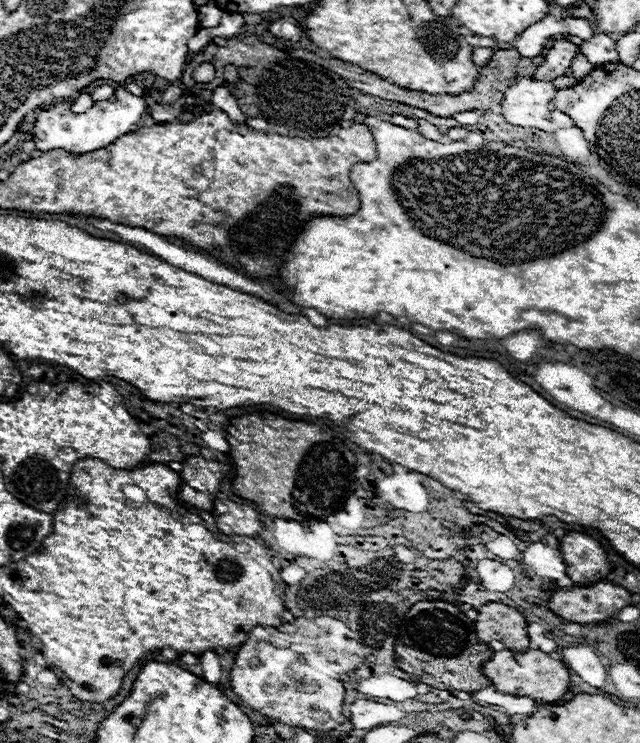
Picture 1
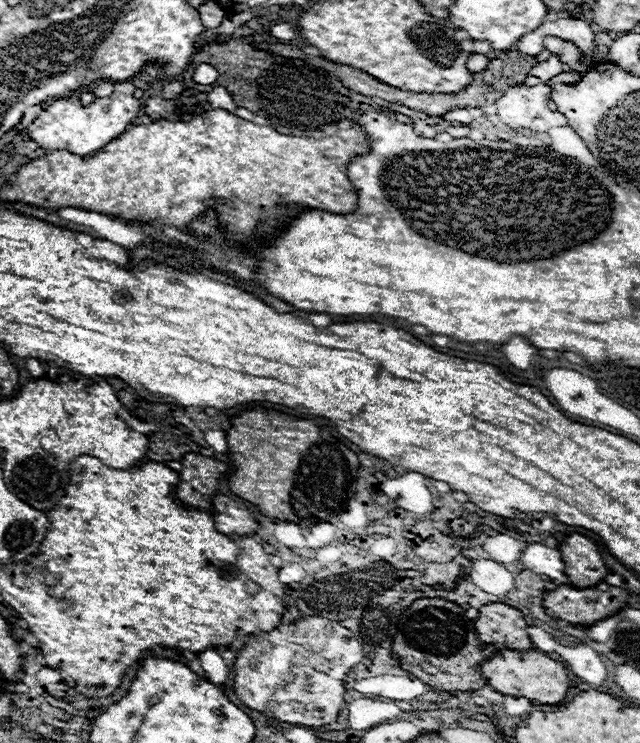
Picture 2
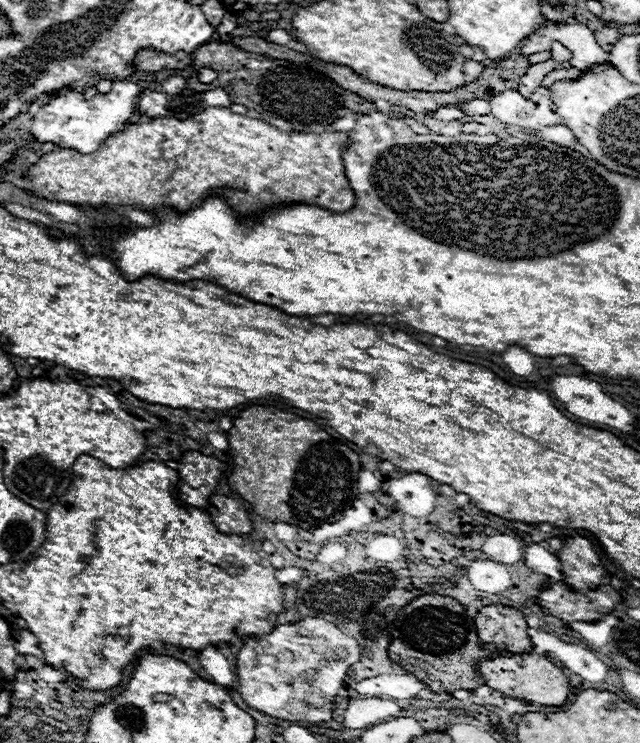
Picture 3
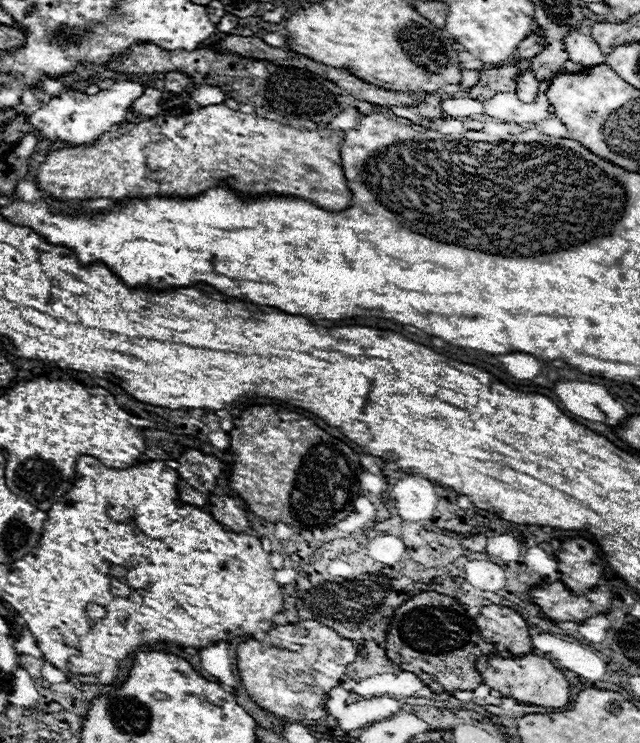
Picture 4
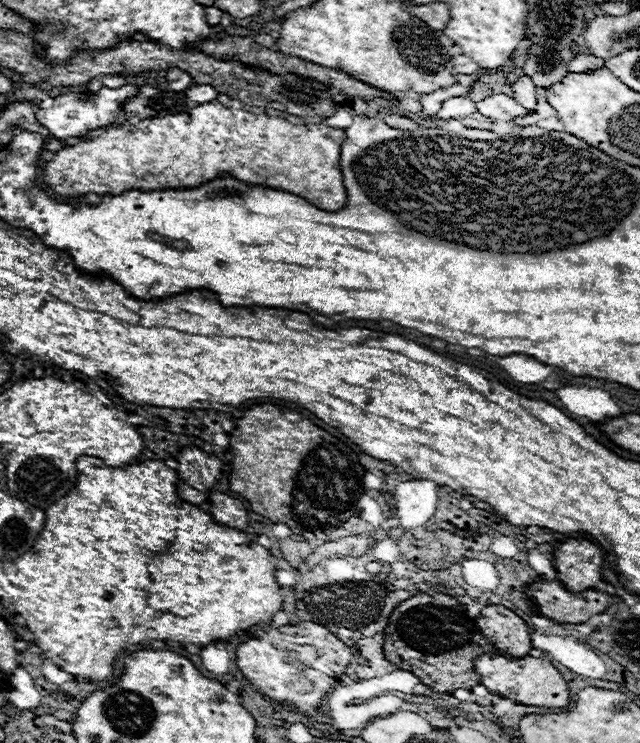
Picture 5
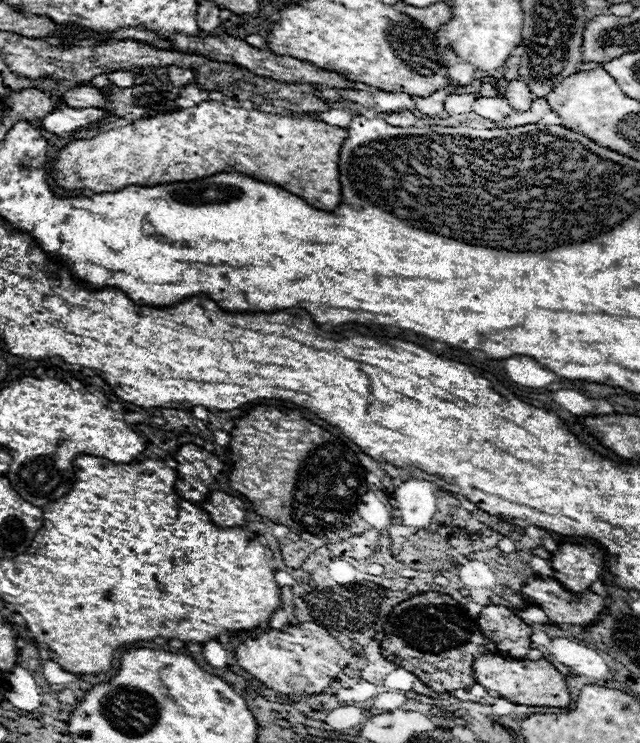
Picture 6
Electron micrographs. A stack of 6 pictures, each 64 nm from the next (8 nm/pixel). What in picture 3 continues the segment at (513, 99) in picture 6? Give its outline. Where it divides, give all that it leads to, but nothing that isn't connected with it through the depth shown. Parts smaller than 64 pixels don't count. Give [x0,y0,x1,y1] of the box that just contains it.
[518,60,558,98]

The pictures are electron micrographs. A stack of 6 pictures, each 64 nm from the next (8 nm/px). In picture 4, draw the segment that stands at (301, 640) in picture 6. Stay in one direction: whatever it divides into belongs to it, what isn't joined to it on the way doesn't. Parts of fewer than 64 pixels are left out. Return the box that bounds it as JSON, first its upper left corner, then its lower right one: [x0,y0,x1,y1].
[238,620,358,720]

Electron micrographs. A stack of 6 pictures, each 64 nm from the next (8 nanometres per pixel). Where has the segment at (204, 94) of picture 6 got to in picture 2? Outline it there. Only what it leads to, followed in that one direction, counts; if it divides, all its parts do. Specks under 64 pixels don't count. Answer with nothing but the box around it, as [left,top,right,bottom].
[208,86,236,112]

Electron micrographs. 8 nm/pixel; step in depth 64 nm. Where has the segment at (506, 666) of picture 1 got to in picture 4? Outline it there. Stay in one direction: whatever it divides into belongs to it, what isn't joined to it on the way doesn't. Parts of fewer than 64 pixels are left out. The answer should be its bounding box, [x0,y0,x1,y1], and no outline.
[476,654,570,708]

